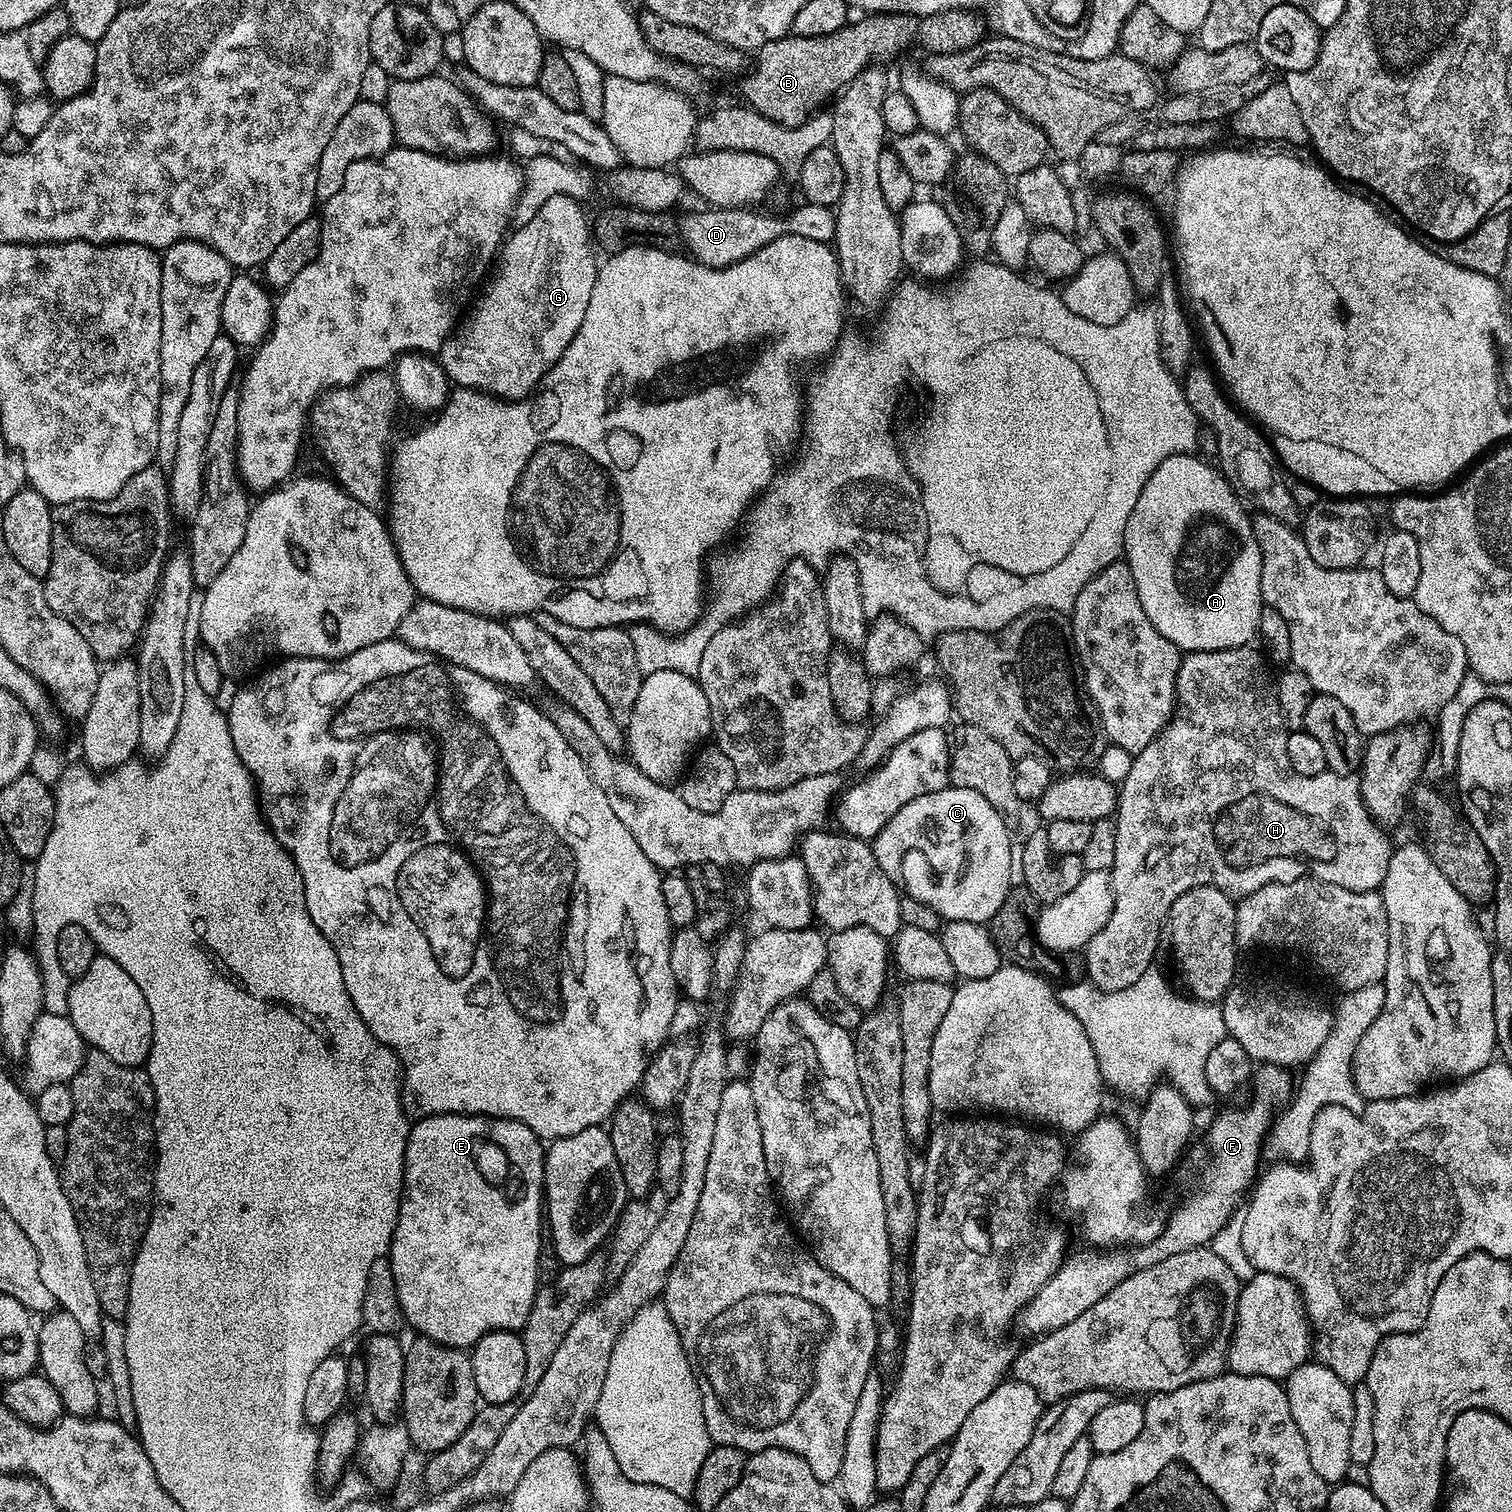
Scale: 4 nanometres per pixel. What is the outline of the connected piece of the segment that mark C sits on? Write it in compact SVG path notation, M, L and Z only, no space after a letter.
M949 786L934 794L922 794L922 798L914 798L914 802L906 802L906 806L882 826L871 846L878 866L882 866L886 878L890 878L903 895L921 900L945 921L984 924L991 921L998 906L1010 896L1008 883L1012 880L1012 872L1014 876L1014 848L1012 852L1008 828L998 810L994 810L982 794L969 788Z

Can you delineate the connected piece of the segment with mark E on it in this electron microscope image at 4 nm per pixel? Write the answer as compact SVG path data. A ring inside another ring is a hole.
M451 1112L450 1114L442 1114L441 1116L421 1116L409 1127L406 1154L404 1155L404 1194L400 1197L400 1213L398 1214L398 1222L394 1226L392 1246L390 1249L390 1259L392 1261L392 1269L394 1270L394 1282L398 1286L398 1302L402 1306L402 1314L409 1329L417 1328L415 1331L419 1335L429 1336L434 1342L445 1344L451 1348L463 1348L465 1350L471 1349L472 1345L477 1344L483 1336L491 1332L519 1333L523 1329L526 1318L530 1314L530 1306L534 1306L534 1298L536 1297L536 1289L538 1287L538 1281L536 1279L540 1276L540 1224L542 1228L542 1209L546 1204L544 1198L545 1155L546 1148L540 1137L534 1134L534 1130L530 1130L530 1126L526 1126L517 1120L500 1120L497 1116L459 1116Z

